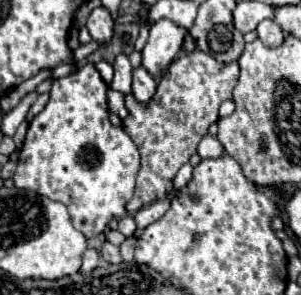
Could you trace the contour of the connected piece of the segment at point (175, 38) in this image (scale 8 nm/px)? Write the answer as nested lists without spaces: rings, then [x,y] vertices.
[[[167,19],[157,21],[149,29],[147,45],[141,51],[141,65],[149,71],[149,75],[159,81],[159,77],[165,73],[165,69],[175,61],[175,57],[181,53],[185,29],[173,25]]]

